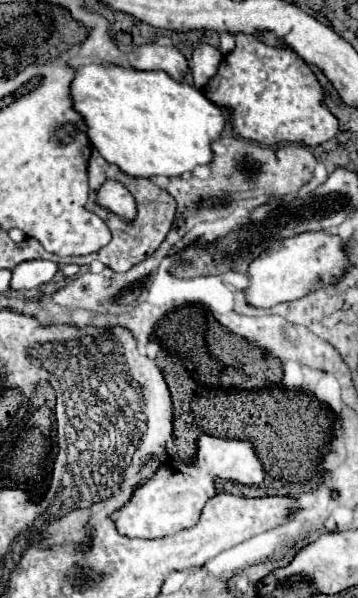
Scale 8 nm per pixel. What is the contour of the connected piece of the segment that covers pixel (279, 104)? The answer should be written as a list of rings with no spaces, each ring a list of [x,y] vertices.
[[[239,33],[235,35],[235,39],[237,39],[235,49],[223,59],[217,75],[205,85],[205,95],[213,103],[233,111],[231,123],[237,135],[265,145],[279,145],[293,141],[305,145],[321,145],[337,135],[339,131],[337,119],[323,105],[323,87],[319,85],[317,77],[301,57],[297,57],[287,47],[269,47],[253,35]]]

